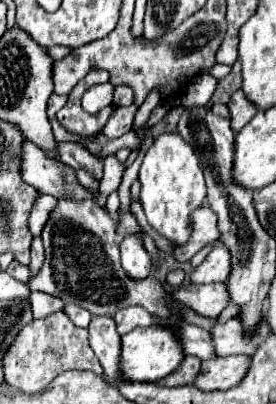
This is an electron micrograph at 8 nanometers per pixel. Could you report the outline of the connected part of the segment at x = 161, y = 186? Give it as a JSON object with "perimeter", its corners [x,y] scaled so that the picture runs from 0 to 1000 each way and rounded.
{"perimeter":[[[641,327],[576,332],[525,376],[504,421],[504,450],[511,450],[511,505],[540,554],[627,604],[678,599],[692,579],[685,535],[707,515],[721,515],[743,500],[736,416],[699,361],[670,351]]]}

